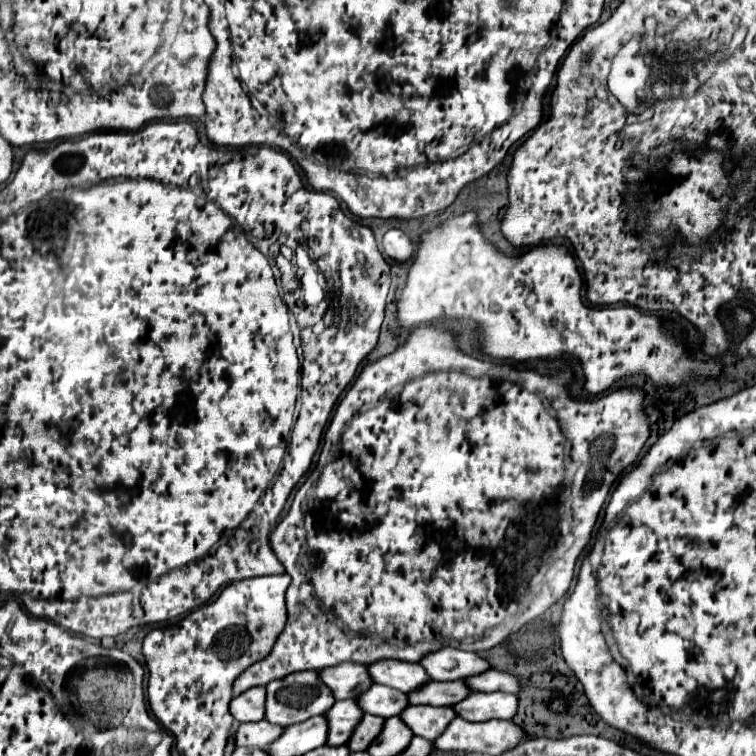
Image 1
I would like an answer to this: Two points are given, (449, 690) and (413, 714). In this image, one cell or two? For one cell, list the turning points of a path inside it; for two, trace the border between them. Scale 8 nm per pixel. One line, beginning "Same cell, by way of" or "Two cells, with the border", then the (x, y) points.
Two cells, with the border (409, 704), (433, 705), (436, 707), (451, 708)

